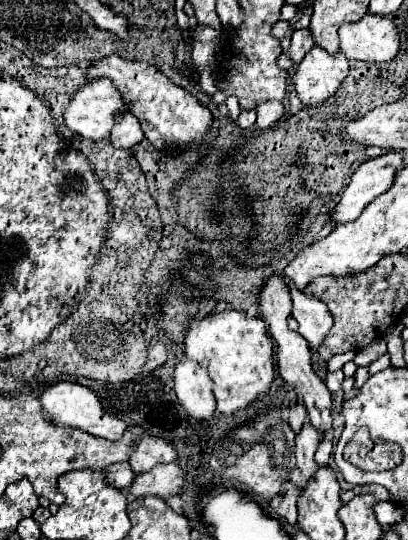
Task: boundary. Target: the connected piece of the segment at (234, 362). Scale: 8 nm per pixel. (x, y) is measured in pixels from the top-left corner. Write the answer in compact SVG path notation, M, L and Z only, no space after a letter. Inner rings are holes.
M222 311L202 321L190 321L186 329L186 355L198 363L208 363L208 375L214 381L218 411L232 415L262 399L274 381L274 345L262 319L248 319L244 311Z

